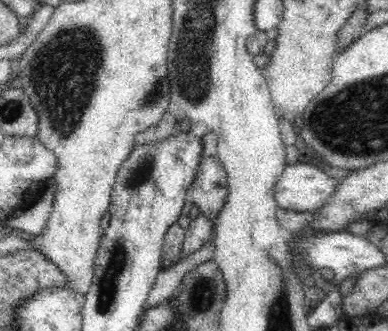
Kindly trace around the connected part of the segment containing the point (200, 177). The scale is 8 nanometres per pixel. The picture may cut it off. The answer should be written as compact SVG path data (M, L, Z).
M210 131L200 137L202 142L202 156L198 160L198 168L196 176L190 187L190 204L196 205L200 214L206 219L212 221L214 226L215 218L220 214L220 211L225 205L229 190L227 187L227 172L223 169L222 163L218 158L217 153L217 137Z

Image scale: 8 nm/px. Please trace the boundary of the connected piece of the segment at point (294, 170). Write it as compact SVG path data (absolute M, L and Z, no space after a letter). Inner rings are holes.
M298 161L284 167L274 189L280 209L312 213L335 193L337 181L322 169Z

